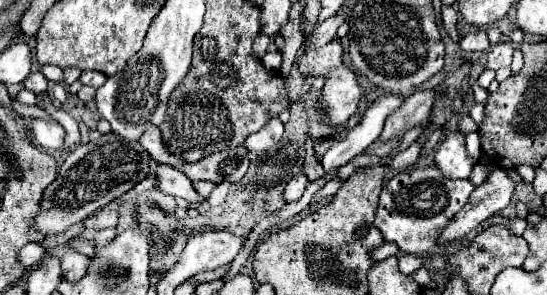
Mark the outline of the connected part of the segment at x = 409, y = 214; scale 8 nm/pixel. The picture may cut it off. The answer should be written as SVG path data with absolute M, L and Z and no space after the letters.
M435 165L411 167L397 173L381 191L375 213L375 227L383 233L385 241L397 243L401 253L435 255L439 249L439 235L459 209L475 191L471 179L447 179Z

